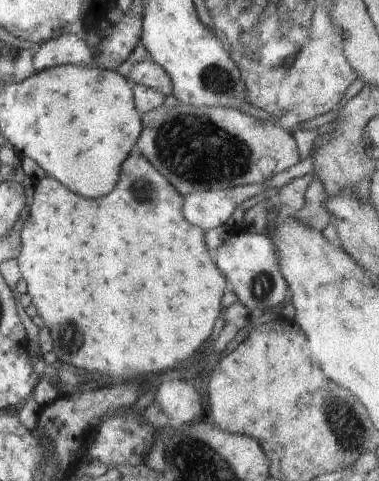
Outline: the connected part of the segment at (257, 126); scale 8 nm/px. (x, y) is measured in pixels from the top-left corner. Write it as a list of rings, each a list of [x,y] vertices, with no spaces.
[[[176,104],[174,108],[160,106],[158,110],[141,114],[142,132],[136,142],[136,156],[144,156],[179,193],[184,196],[194,191],[224,190],[248,184],[260,184],[282,174],[296,162],[300,162],[300,152],[293,133],[280,128],[276,123],[246,115],[235,108],[222,106]]]

